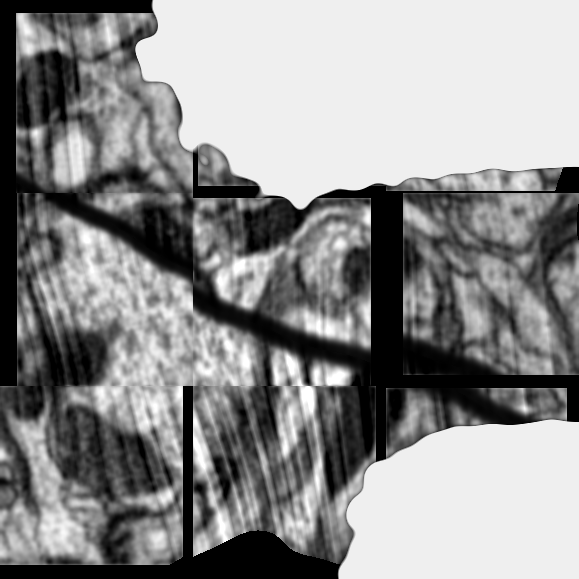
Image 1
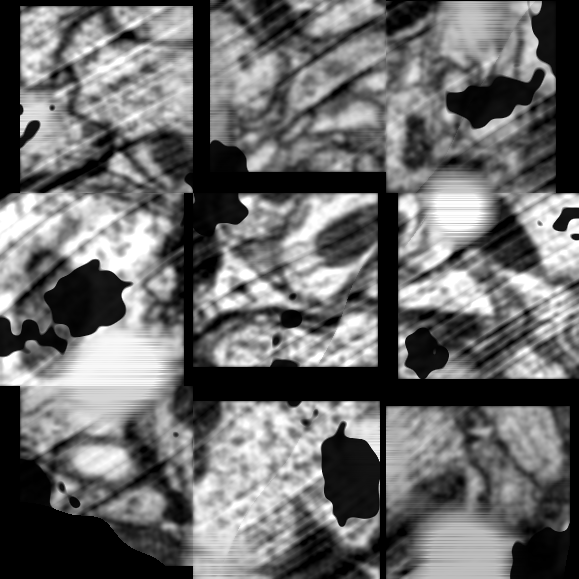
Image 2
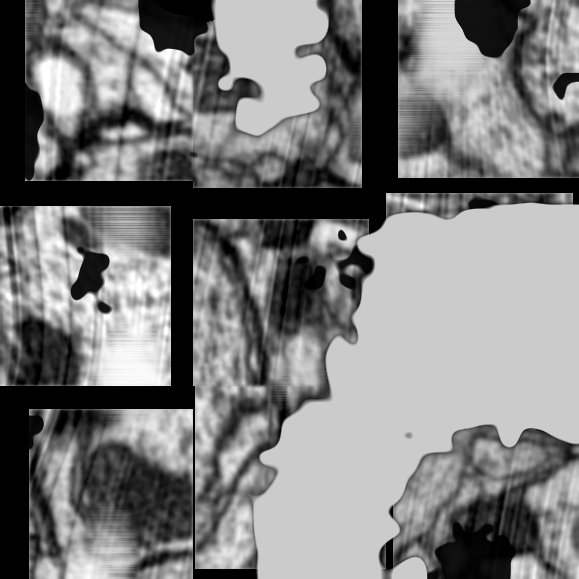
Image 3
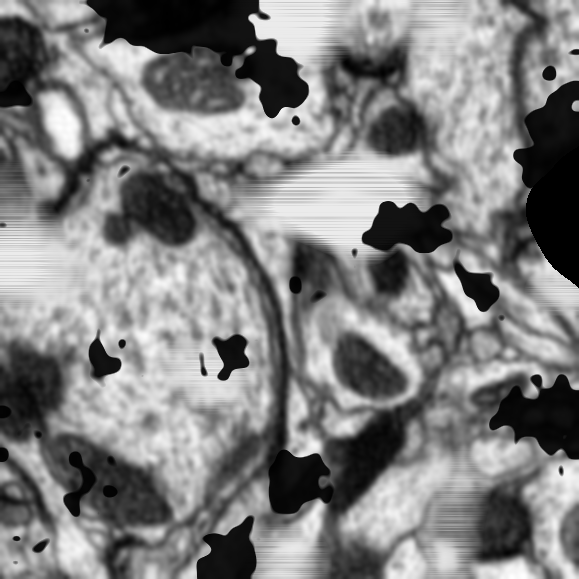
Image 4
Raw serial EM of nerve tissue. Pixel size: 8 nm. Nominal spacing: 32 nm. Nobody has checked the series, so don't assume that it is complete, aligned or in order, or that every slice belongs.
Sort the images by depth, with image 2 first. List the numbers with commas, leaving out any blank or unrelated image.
2, 1, 4, 3

